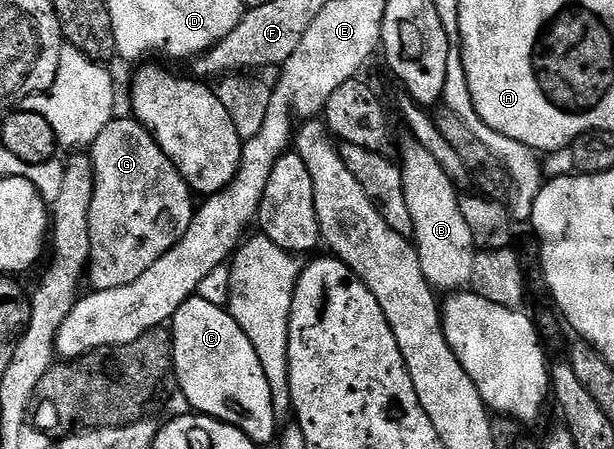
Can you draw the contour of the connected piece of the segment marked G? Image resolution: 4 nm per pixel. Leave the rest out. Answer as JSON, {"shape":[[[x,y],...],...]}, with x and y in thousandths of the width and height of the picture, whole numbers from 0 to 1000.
{"shape":[[[217,261],[184,265],[169,296],[156,305],[143,343],[153,394],[147,457],[143,630],[155,648],[195,644],[195,635],[215,635],[228,608],[241,608],[241,599],[248,599],[248,590],[254,590],[254,581],[261,581],[261,572],[267,572],[267,563],[285,550],[300,519],[306,519],[306,501],[313,501],[319,468],[318,437],[243,287]]]}

